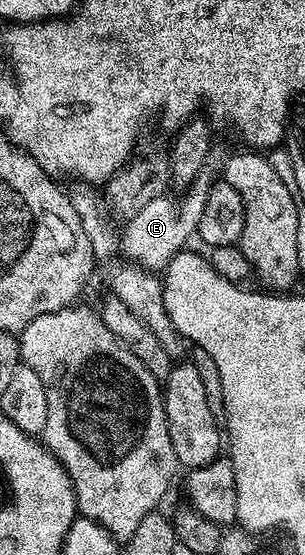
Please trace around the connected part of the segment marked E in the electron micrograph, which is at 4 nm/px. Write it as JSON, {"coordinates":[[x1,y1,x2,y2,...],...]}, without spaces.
{"coordinates":[[201,174,185,190,184,199,180,202,170,195,161,195,151,204,144,205,134,218,125,222,120,237,120,249,123,256,130,257,131,262,145,270,162,271,170,263,172,257,183,250,186,241,198,231,200,218,203,217,204,205,210,195,211,179]]}

